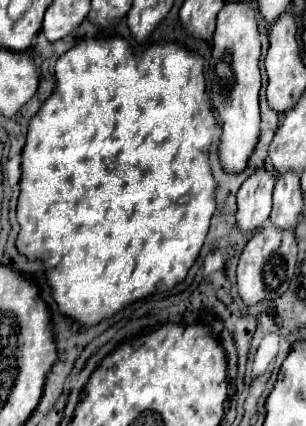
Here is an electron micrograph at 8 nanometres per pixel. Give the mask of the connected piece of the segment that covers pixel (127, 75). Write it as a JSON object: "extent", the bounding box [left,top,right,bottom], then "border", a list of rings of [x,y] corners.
{"extent":[16,36,216,326],"border":[[[122,36],[110,38],[84,38],[78,40],[68,52],[64,52],[56,62],[56,88],[52,96],[34,114],[28,126],[28,140],[22,150],[22,180],[18,198],[18,224],[20,234],[16,248],[30,260],[44,260],[46,278],[52,286],[52,296],[64,316],[78,320],[84,326],[98,324],[102,318],[116,314],[124,306],[140,300],[148,294],[170,290],[182,282],[196,262],[198,252],[204,244],[210,218],[216,210],[214,192],[216,180],[210,170],[208,148],[212,146],[212,136],[216,130],[216,116],[210,106],[204,80],[204,58],[180,46],[178,42],[156,42],[152,46],[132,46]]]}

